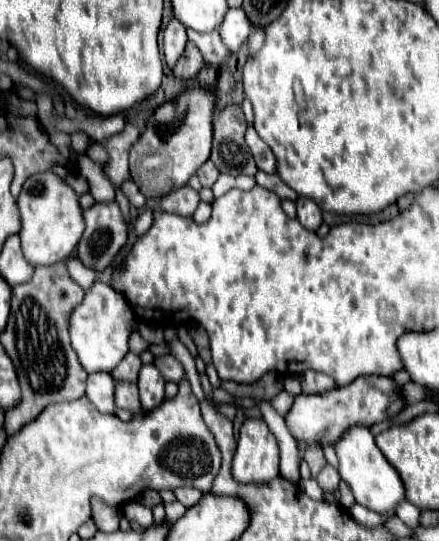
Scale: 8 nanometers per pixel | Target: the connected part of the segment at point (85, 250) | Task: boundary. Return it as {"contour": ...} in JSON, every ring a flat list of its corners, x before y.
{"contour":[[94,202,84,210,86,230,78,244,78,258,84,266,100,272,108,268,120,248,128,240,128,224,116,204,112,202]]}

